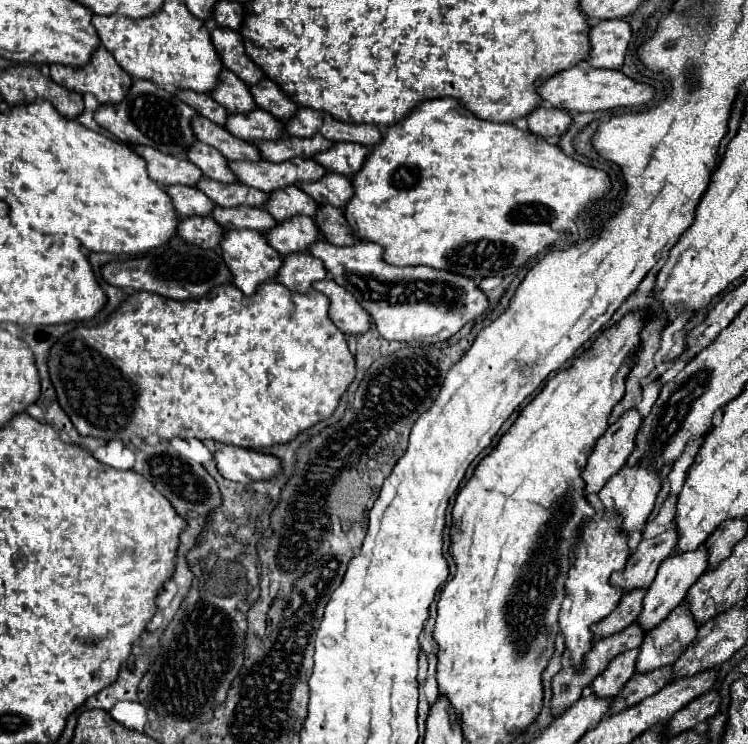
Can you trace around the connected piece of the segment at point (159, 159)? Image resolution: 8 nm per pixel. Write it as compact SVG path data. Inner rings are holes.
M127 144L127 146L147 162L149 178L161 186L171 186L171 184L195 186L197 180L201 180L203 176L197 170L197 166L191 166L191 162L185 162L185 158L163 154L151 146L139 146L139 144Z

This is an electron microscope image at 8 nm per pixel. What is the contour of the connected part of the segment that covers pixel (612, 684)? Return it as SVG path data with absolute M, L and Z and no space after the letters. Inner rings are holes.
M627 650L613 658L603 674L599 674L593 680L593 694L597 698L611 698L621 692L621 688L627 684L627 680L635 674L635 660L637 660L637 650Z

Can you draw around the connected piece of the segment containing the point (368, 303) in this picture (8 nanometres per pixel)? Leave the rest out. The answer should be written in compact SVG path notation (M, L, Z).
M317 240L307 252L323 262L333 282L347 288L357 298L357 302L371 314L377 332L385 340L437 344L457 334L489 306L487 296L473 284L473 280L447 270L391 266L381 258L383 248L373 242L331 246L325 240Z

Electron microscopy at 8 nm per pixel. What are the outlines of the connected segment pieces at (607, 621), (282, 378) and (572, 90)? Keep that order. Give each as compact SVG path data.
M631 590L631 594L623 594L619 600L619 606L607 618L603 618L601 622L597 622L591 628L593 636L597 640L607 638L607 636L617 634L623 628L631 626L635 622L635 618L639 616L639 610L643 604L643 594L645 594L645 590Z
M263 282L253 296L245 296L241 290L235 290L233 284L215 286L211 294L187 302L171 302L169 298L159 298L157 294L133 292L127 300L121 302L121 306L105 322L97 326L79 326L75 330L69 330L51 346L47 356L49 378L57 392L57 400L61 408L71 418L73 426L81 436L93 436L103 440L115 440L115 438L131 440L131 438L145 438L149 434L157 434L161 440L209 438L221 444L233 444L241 448L267 448L275 444L285 444L293 440L299 432L317 424L319 420L329 418L339 404L341 394L355 378L355 358L347 348L343 332L335 328L335 324L329 320L327 310L329 310L329 302L325 294L319 294L317 290L299 294L279 282Z
M577 64L567 68L551 78L547 78L539 88L537 94L543 102L567 110L567 112L595 112L595 110L609 110L617 106L635 106L643 104L653 98L653 88L647 84L639 84L619 70L595 70L587 64Z

